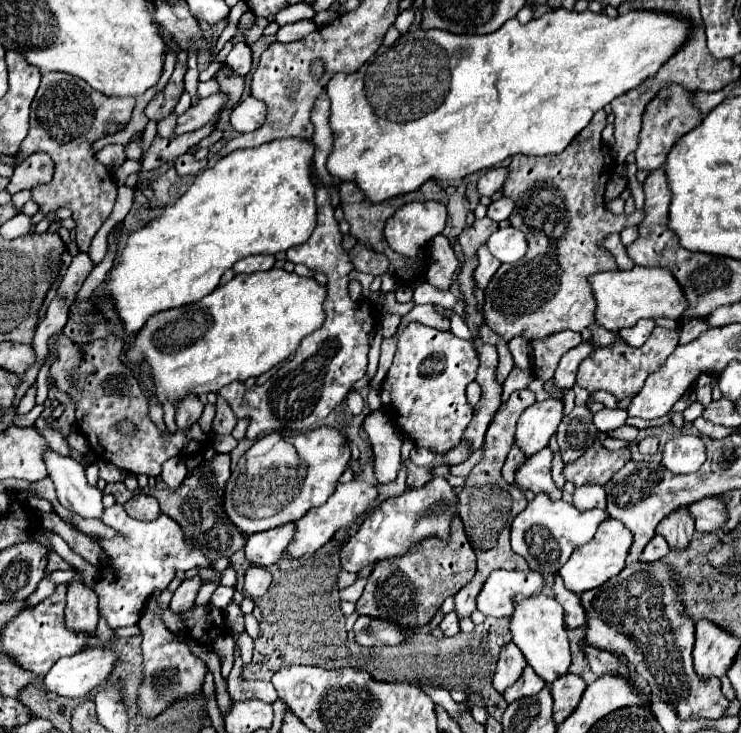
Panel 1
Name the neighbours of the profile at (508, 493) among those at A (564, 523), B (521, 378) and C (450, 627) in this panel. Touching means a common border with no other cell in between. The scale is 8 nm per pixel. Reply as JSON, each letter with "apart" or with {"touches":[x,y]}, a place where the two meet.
{"A":{"touches":[509,539]},"B":{"touches":[516,390]},"C":{"touches":[456,614]}}

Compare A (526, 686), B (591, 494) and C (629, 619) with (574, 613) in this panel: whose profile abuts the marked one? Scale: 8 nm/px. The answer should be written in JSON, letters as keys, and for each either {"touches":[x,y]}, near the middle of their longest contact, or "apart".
{"A":"apart","B":"apart","C":{"touches":[583,609]}}

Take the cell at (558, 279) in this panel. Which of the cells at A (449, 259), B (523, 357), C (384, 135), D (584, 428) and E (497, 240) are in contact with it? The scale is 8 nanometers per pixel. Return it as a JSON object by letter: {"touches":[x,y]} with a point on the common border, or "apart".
{"A":"apart","B":{"touches":[518,335]},"C":{"touches":[565,146]},"D":"apart","E":{"touches":[526,242]}}

